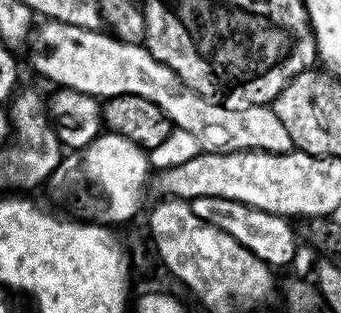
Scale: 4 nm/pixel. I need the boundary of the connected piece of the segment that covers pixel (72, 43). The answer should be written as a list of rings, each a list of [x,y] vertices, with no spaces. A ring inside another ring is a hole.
[[[49,19],[40,22],[39,27],[39,48],[35,51],[35,67],[47,79],[52,79],[55,85],[59,87],[68,87],[69,89],[77,89],[81,93],[89,93],[96,97],[110,97],[113,95],[136,95],[137,97],[145,97],[149,101],[153,101],[153,105],[157,105],[160,109],[171,118],[172,124],[176,128],[191,133],[193,137],[199,142],[200,148],[204,152],[234,152],[234,151],[267,151],[269,154],[285,154],[292,150],[293,144],[289,133],[285,129],[285,125],[281,125],[281,117],[277,117],[277,113],[270,106],[267,107],[247,107],[251,105],[243,105],[243,108],[238,111],[235,107],[222,107],[219,103],[210,103],[210,98],[207,95],[199,95],[192,87],[186,85],[177,78],[173,73],[173,69],[169,69],[165,65],[161,65],[161,61],[157,61],[150,53],[147,52],[146,47],[137,43],[126,43],[120,39],[116,39],[114,35],[108,33],[106,30],[100,29],[97,31],[90,31],[89,29],[77,29],[77,25],[69,25],[68,23],[59,23],[55,19]]]

